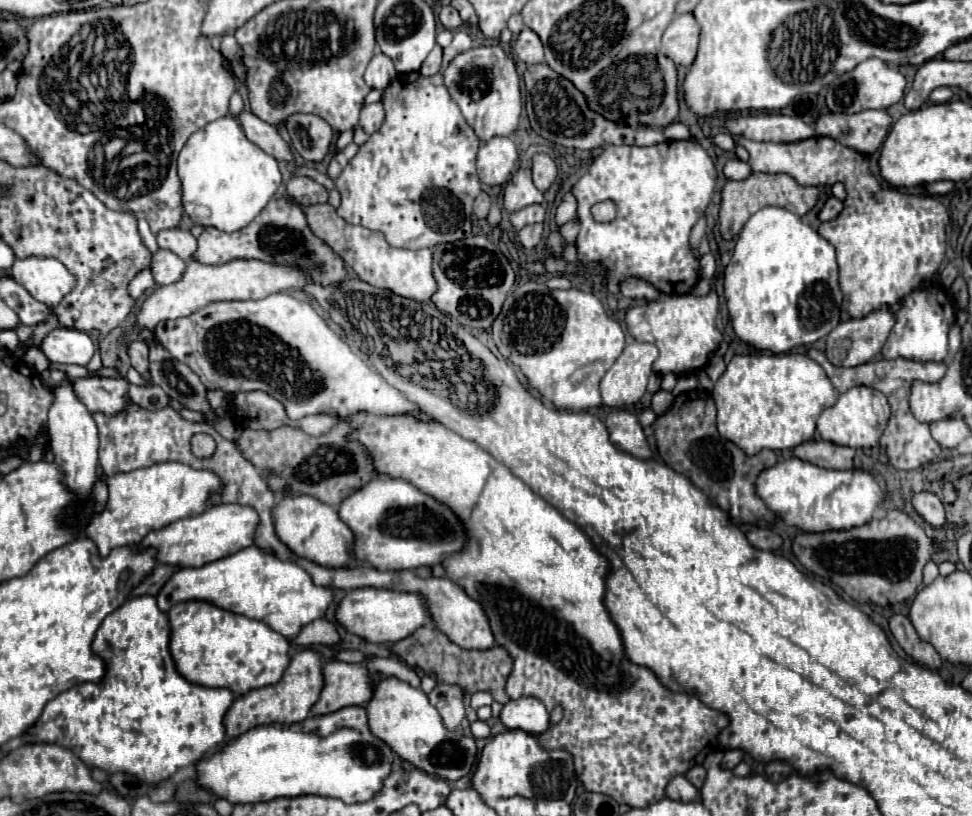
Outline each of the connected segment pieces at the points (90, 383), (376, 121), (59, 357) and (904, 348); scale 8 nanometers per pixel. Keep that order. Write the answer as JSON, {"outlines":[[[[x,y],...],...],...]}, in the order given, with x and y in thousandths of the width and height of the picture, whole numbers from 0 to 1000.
{"outlines":[[[[75,463],[77,485],[94,502],[106,507],[120,507],[133,495],[131,466],[116,463]]],[[[386,125],[386,127],[378,127],[371,132],[371,142],[369,142],[369,154],[378,162],[384,164],[396,147],[396,137],[394,137],[394,127]]],[[[59,402],[46,417],[42,429],[52,444],[90,449],[98,434],[98,419],[90,407],[75,402]]],[[[962,350],[939,355],[929,365],[929,375],[921,382],[921,392],[923,395],[906,431],[910,439],[933,439],[943,444],[970,444],[974,439],[974,407],[983,395],[983,377],[970,355]]]]}

